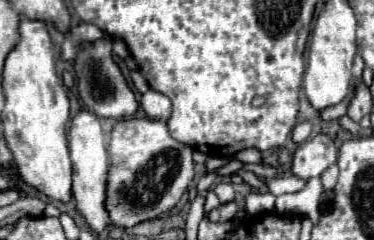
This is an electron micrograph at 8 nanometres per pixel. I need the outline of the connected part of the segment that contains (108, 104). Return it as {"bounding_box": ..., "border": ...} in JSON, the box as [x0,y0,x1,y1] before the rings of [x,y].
{"bounding_box":[73,38,139,118],"border":[[[99,38],[97,42],[83,42],[75,60],[73,60],[75,76],[77,76],[77,92],[87,110],[91,110],[99,118],[127,118],[133,116],[139,108],[133,90],[127,86],[119,66],[113,62],[111,40]]]}

